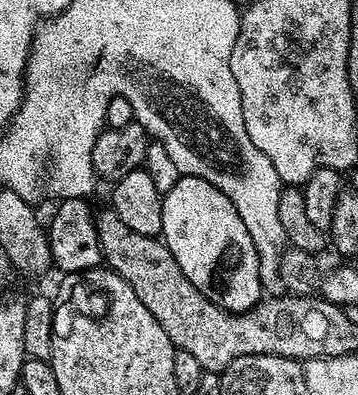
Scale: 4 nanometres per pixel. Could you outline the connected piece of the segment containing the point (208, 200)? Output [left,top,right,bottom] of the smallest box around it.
[161,175,264,311]

